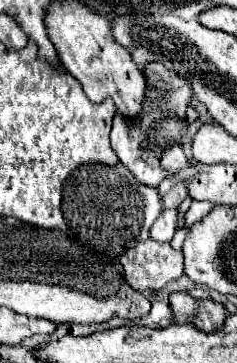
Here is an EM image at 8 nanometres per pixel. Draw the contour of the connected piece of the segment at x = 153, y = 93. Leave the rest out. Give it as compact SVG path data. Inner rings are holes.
M146 63L144 77L146 95L138 121L126 121L116 113L110 141L114 151L118 153L118 159L136 175L136 179L140 179L140 183L158 187L158 183L168 175L168 171L160 163L162 151L166 151L166 145L184 145L184 135L188 133L186 109L190 107L192 85L188 79L180 77L172 69L164 69L164 65L160 63Z

